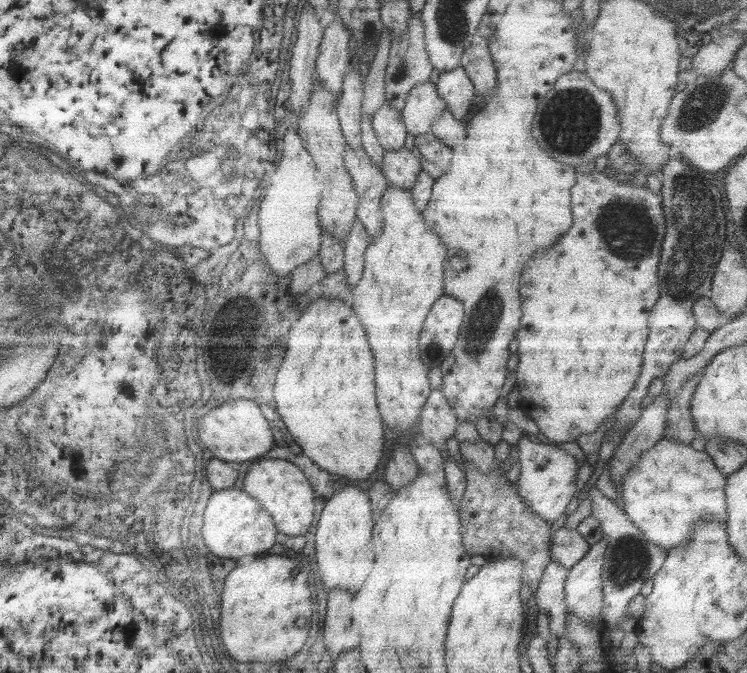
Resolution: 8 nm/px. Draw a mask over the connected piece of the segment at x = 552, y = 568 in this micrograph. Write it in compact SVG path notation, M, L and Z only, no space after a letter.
M550 560L543 568L535 589L535 606L538 611L547 614L552 638L564 636L565 632L564 622L567 612L563 602L563 590L566 570L561 564Z

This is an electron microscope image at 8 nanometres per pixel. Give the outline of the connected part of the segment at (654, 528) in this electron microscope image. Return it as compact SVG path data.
M661 437L643 451L627 469L621 484L621 506L627 518L641 531L645 541L663 551L685 543L697 521L726 521L724 481L707 453L694 450L671 437Z

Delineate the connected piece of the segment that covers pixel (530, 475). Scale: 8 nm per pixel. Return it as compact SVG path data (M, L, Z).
M523 434L519 437L516 446L519 478L515 483L515 491L531 512L551 525L557 517L561 516L569 500L578 493L575 485L577 462L573 456L551 445L551 442L549 444L531 442Z

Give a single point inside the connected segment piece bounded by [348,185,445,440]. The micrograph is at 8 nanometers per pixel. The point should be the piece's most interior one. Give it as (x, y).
(402, 267)

